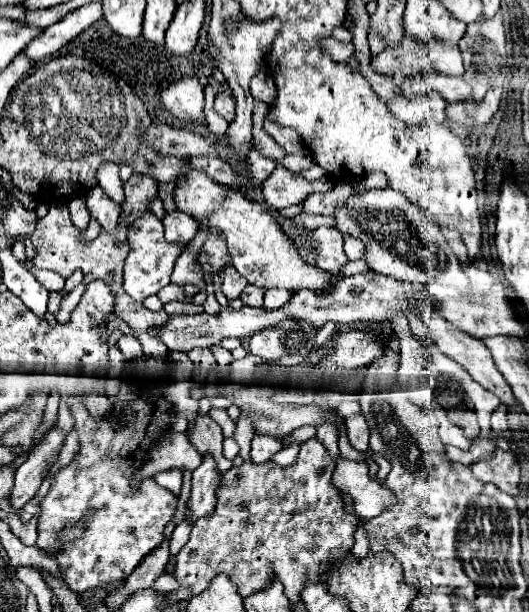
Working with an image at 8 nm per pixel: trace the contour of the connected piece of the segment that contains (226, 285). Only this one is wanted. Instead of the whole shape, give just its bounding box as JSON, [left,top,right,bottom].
[222,271,248,299]

